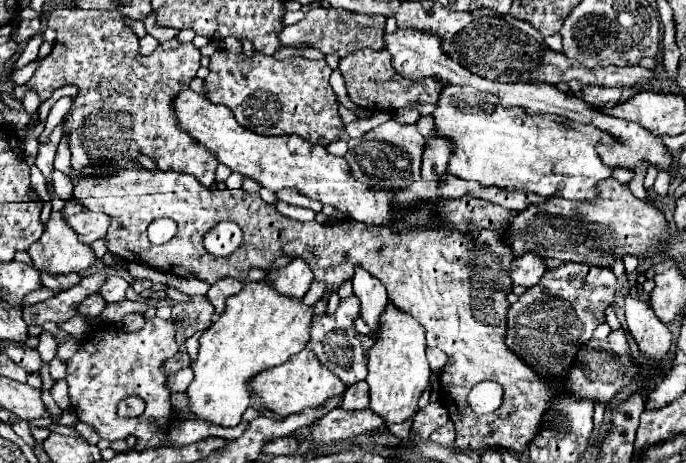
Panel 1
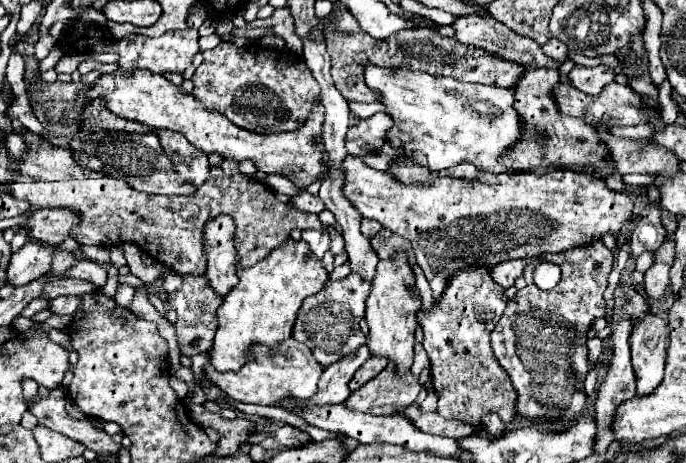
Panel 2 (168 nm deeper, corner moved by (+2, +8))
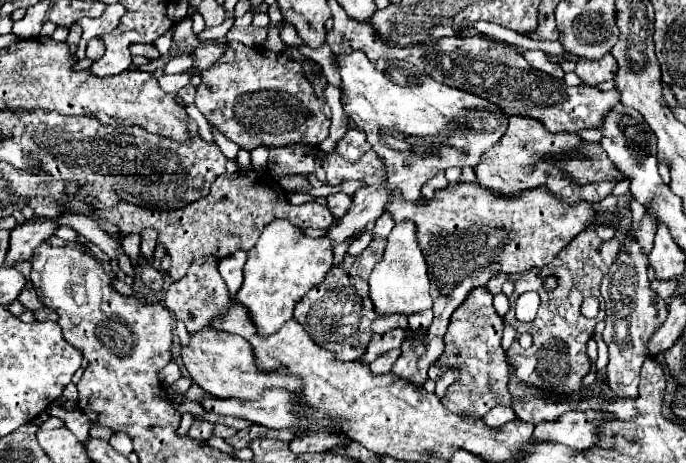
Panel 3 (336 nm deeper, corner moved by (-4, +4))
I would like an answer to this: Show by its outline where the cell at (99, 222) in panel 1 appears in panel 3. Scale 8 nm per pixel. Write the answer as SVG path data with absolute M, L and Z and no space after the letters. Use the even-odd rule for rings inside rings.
M44 220L40 224L36 222L26 222L16 226L10 232L10 248L6 252L6 268L12 268L16 262L24 262L32 256L34 248L44 242L46 238L50 238L54 234L54 230L58 228L58 224L54 224L52 220Z

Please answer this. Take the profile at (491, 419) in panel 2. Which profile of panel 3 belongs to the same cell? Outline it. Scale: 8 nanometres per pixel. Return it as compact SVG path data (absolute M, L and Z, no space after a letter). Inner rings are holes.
M498 406L498 408L492 408L484 418L484 424L490 426L490 428L498 428L510 420L516 420L514 412L510 412L510 408L504 408L504 406Z

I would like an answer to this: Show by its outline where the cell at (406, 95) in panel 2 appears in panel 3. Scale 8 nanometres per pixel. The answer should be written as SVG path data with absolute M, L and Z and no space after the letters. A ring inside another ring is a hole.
M352 52L352 54L334 56L334 64L338 66L340 80L342 80L340 102L344 104L346 116L352 118L354 124L358 126L358 130L362 130L366 134L376 156L382 158L384 164L388 166L388 174L386 174L384 182L358 188L354 192L354 202L352 202L350 210L346 212L346 216L342 216L338 226L332 226L326 232L328 236L334 238L334 244L340 244L348 236L352 236L354 230L362 230L370 222L376 222L384 214L384 208L390 202L390 196L394 194L394 190L398 190L402 194L402 198L406 198L406 200L416 200L418 190L422 188L422 184L428 178L432 178L432 174L446 170L450 166L458 166L458 168L476 166L480 162L482 152L492 148L506 132L508 116L502 114L492 102L488 102L480 96L462 92L458 88L440 84L440 82L432 80L430 76L414 70L414 64L410 64L406 60L404 62L402 60L370 62L364 52Z

